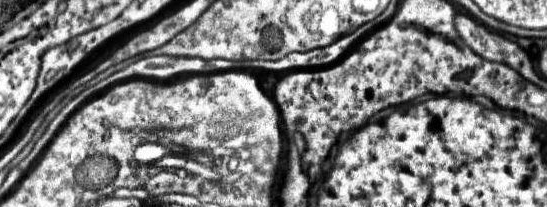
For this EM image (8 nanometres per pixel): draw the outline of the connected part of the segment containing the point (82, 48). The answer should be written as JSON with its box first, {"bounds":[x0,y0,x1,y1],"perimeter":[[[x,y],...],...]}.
{"bounds":[26,19,122,105],"perimeter":[[[116,19],[104,27],[92,29],[84,35],[78,35],[76,39],[70,39],[68,43],[48,49],[46,55],[42,57],[42,65],[40,65],[40,77],[38,77],[38,85],[32,93],[32,97],[28,99],[26,105],[36,105],[36,101],[48,93],[50,89],[54,89],[62,79],[66,79],[72,69],[82,63],[96,47],[100,47],[102,43],[106,43],[108,39],[112,39],[114,35],[118,35],[122,29],[122,19]]]}

